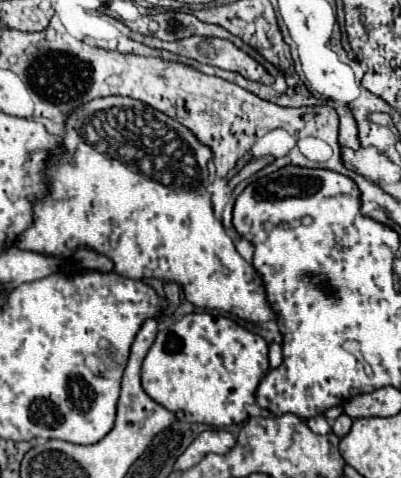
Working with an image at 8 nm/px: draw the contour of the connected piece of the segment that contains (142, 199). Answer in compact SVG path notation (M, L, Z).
M100 97L100 99L94 99L70 113L68 123L66 123L66 133L64 133L64 147L68 151L64 155L60 155L60 163L56 163L56 171L48 171L48 183L52 183L52 193L48 195L48 199L40 199L40 203L36 203L36 223L28 231L24 231L24 235L20 235L18 247L24 247L28 251L40 251L42 255L62 255L64 259L70 259L78 245L88 245L90 249L96 249L98 253L108 255L114 261L114 271L124 277L130 277L130 279L156 277L156 279L174 281L174 283L182 285L186 299L196 307L228 311L228 313L234 313L236 317L252 321L252 323L276 319L276 313L272 311L272 307L268 307L268 301L264 299L262 279L256 275L254 267L238 255L232 239L224 233L222 223L212 213L212 203L210 203L210 193L208 193L208 183L210 183L208 161L212 159L212 151L208 151L208 147L204 147L192 135L192 131L188 131L176 119L170 119L168 115L148 107L142 101L136 101L130 97Z

